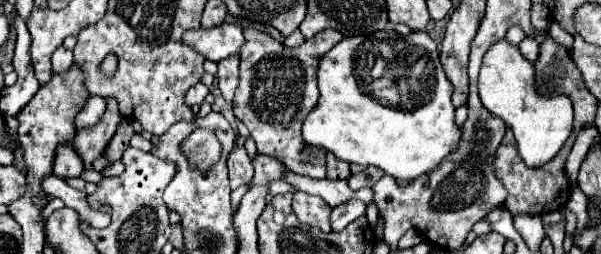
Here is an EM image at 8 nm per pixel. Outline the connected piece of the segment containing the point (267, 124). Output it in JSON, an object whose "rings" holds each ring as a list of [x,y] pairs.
{"rings":[[[246,29],[246,43],[240,51],[240,85],[232,107],[234,115],[248,127],[258,151],[278,157],[290,171],[312,179],[326,177],[326,151],[306,145],[302,139],[302,123],[318,105],[318,63],[326,51],[344,39],[336,29],[320,31],[314,39],[304,41],[294,49],[286,49],[280,41],[266,33]]]}

